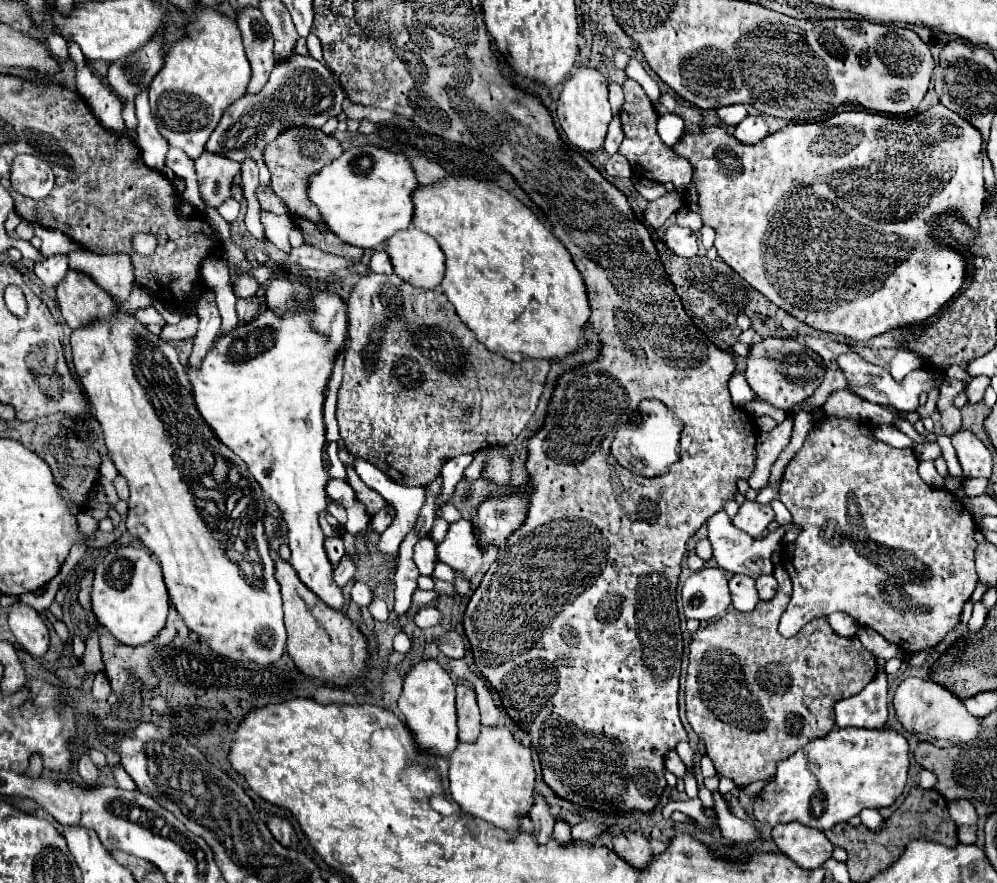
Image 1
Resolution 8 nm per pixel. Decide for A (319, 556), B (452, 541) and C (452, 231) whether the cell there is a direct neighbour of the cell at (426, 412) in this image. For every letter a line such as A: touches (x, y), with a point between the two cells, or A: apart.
A: touches (347, 325)
B: apart
C: touches (479, 340)

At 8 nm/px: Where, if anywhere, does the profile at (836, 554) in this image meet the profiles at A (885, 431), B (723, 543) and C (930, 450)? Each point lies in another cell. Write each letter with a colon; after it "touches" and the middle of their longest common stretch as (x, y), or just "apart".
A: touches (886, 442)
B: touches (792, 539)
C: touches (915, 454)

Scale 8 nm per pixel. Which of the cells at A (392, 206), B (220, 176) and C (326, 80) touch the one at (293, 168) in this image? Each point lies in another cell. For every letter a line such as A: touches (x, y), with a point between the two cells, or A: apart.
A: touches (306, 187)
B: apart
C: touches (279, 135)

